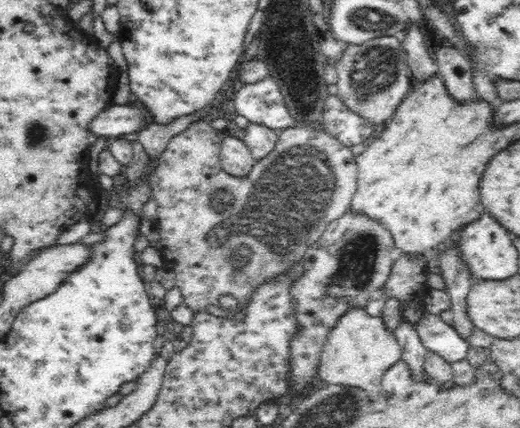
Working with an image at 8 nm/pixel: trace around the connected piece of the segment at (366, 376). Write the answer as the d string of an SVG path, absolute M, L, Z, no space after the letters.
M365 308L346 311L328 333L320 355L317 375L330 385L360 387L369 393L378 393L381 379L387 370L401 361L401 347L392 332L386 330L381 315L370 317Z

